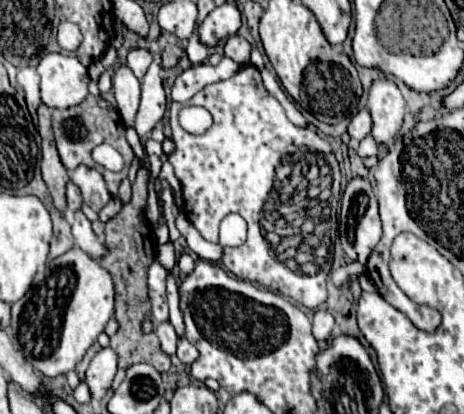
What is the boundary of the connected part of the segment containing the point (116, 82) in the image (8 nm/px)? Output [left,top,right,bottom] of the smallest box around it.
[113,66,141,126]

